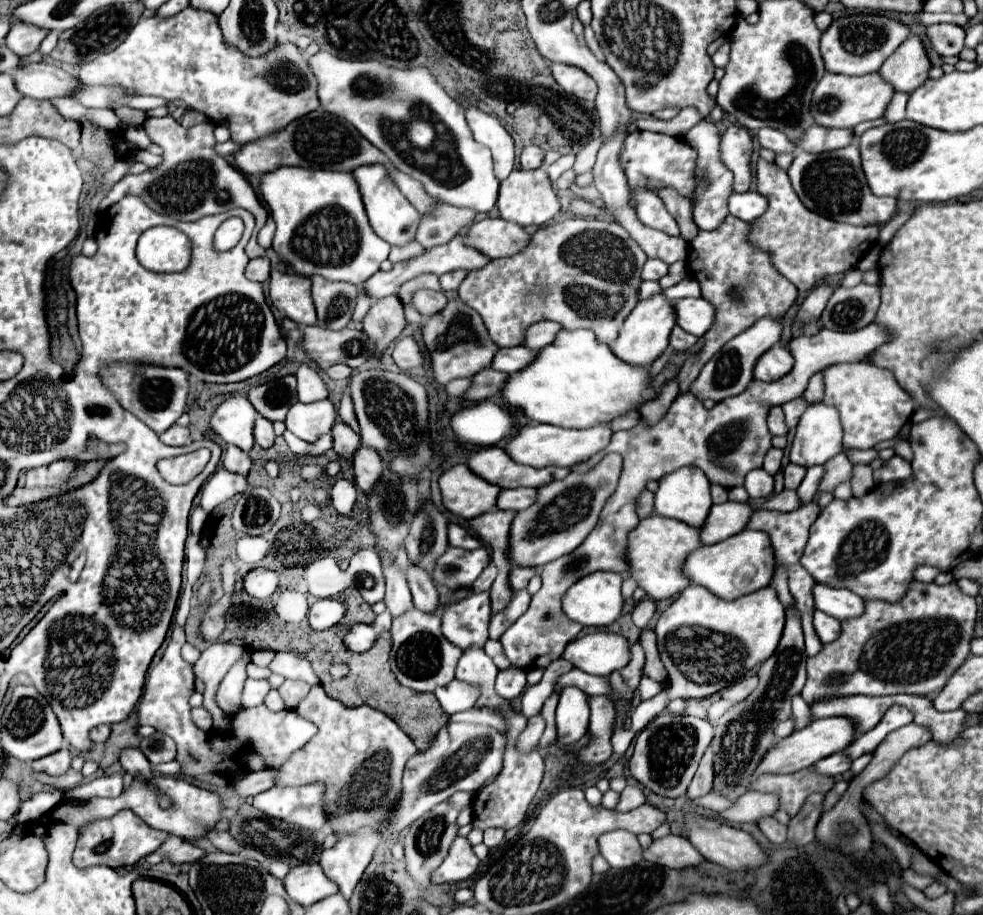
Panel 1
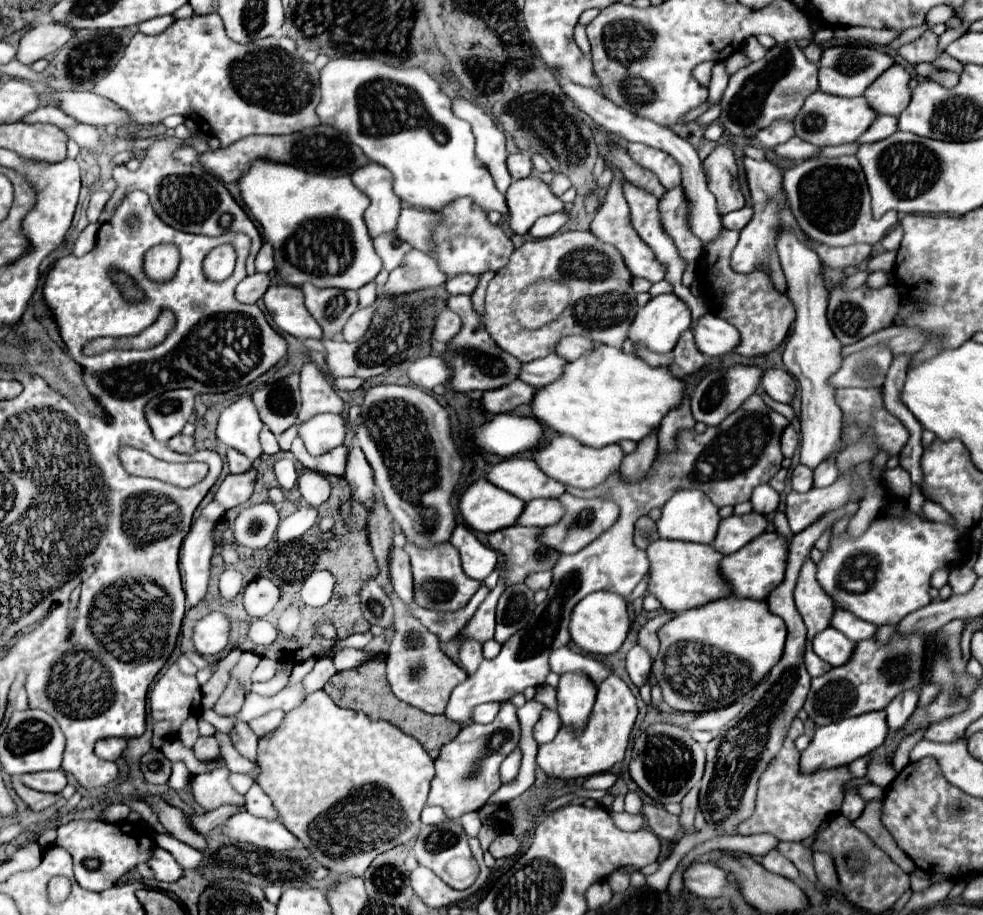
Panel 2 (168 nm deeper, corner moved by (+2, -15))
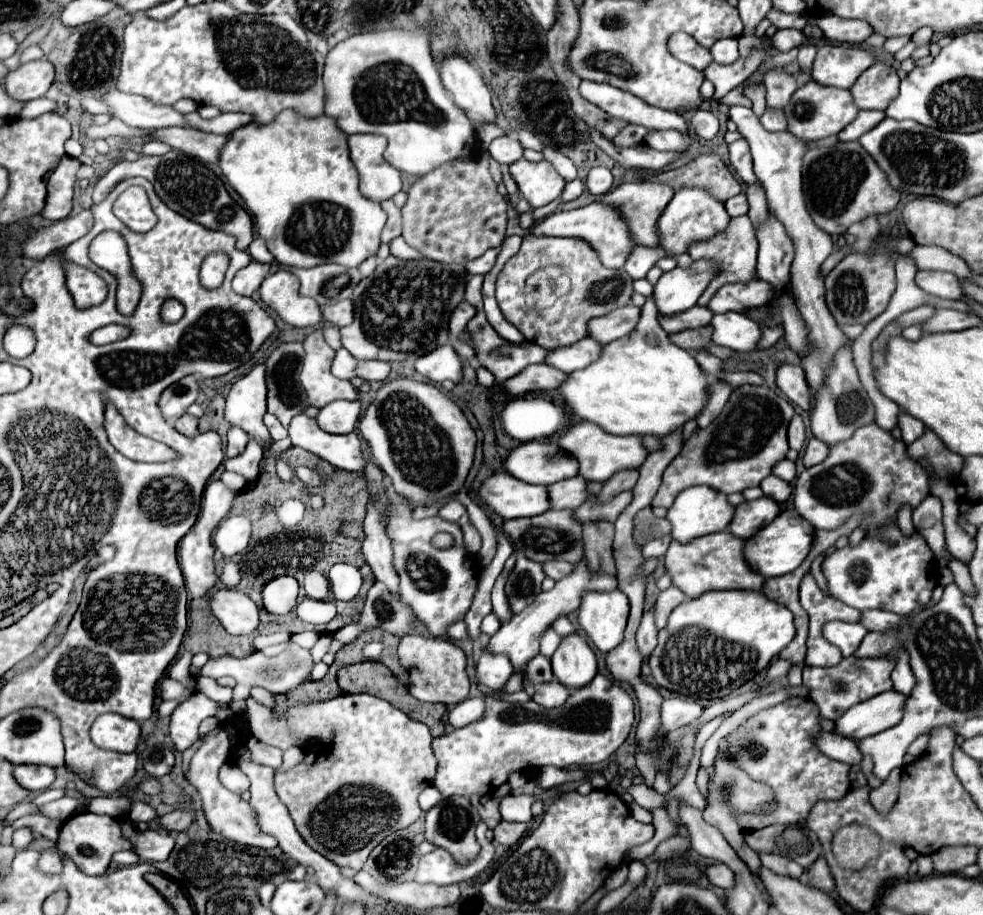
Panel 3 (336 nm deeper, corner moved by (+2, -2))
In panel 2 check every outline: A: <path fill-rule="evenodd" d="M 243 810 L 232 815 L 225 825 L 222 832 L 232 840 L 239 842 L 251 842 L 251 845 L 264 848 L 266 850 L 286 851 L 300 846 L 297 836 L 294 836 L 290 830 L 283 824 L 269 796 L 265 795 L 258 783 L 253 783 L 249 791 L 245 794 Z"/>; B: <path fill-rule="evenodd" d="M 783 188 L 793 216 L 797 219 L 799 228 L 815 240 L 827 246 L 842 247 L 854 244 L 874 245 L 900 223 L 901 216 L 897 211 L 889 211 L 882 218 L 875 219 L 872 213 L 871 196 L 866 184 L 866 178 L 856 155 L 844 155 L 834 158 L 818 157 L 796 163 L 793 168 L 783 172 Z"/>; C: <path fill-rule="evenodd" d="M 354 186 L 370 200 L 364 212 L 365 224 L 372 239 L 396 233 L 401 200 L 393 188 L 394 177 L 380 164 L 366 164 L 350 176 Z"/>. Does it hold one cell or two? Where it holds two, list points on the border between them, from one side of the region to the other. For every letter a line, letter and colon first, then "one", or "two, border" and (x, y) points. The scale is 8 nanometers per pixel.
A: two, border (243, 810), (257, 816), (269, 818), (277, 816)
B: one
C: one

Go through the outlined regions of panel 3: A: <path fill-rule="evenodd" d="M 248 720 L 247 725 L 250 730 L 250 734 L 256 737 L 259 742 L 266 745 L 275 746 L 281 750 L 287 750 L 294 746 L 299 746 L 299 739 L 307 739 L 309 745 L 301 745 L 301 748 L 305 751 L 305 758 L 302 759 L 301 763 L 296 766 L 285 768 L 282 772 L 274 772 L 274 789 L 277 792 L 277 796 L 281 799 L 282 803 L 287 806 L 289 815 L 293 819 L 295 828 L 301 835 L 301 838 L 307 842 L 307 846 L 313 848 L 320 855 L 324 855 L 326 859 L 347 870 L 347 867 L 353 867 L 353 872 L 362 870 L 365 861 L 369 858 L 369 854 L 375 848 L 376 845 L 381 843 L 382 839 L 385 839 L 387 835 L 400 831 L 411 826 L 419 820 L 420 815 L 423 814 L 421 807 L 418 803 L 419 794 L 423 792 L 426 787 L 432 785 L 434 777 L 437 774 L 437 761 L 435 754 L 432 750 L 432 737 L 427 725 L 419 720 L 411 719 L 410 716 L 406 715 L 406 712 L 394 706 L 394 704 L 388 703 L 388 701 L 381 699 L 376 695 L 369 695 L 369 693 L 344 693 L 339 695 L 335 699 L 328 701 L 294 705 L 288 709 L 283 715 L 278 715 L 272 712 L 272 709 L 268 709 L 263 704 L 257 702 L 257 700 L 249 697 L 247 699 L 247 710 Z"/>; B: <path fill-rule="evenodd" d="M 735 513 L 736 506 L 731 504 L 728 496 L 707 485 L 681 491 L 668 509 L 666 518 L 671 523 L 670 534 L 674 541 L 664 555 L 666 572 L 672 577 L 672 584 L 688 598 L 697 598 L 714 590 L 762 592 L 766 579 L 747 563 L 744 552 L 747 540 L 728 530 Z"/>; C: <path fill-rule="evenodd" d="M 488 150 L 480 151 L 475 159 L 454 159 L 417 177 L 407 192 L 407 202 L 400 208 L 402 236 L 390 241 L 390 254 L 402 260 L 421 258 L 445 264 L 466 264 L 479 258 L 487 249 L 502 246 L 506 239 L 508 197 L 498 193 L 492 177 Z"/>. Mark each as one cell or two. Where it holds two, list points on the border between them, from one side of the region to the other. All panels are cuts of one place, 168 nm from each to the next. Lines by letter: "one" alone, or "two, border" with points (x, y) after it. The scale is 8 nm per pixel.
A: one
B: two, border (727, 530), (709, 533), (686, 543), (674, 541)
C: two, border (402, 235), (404, 240), (422, 257)

